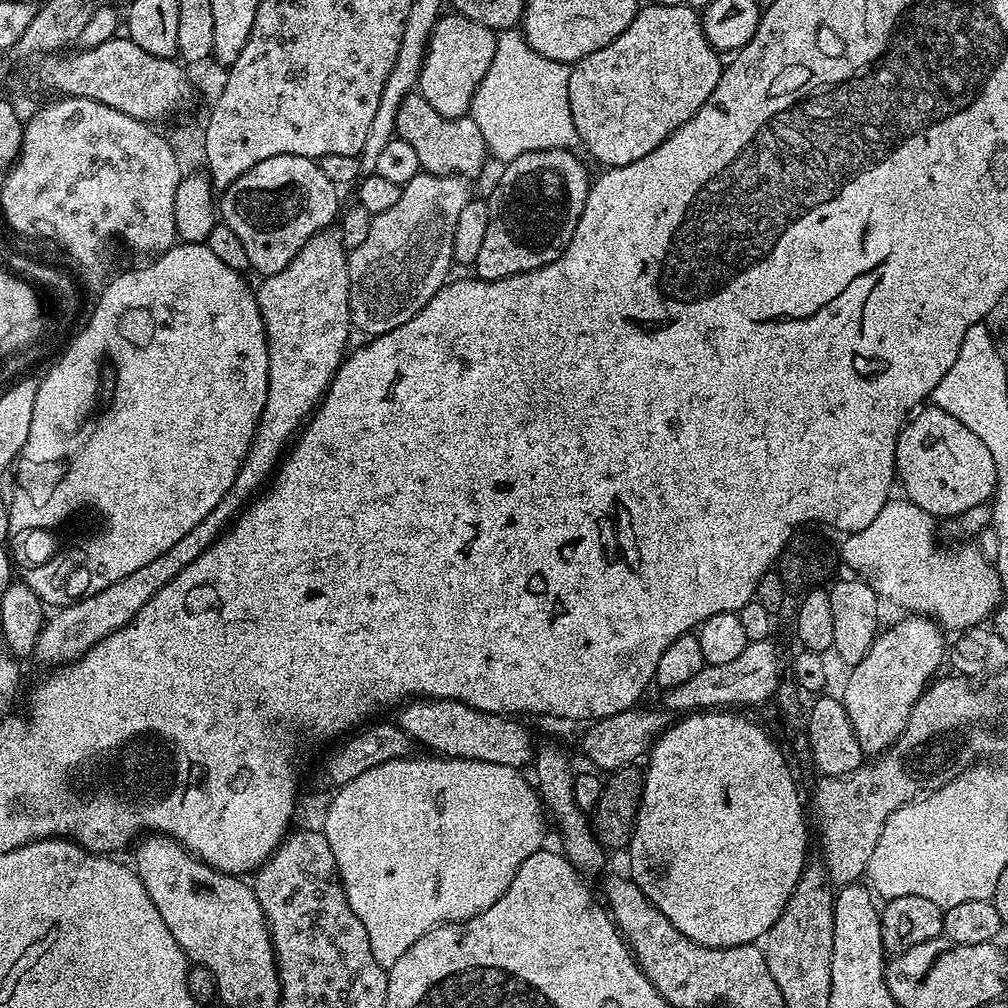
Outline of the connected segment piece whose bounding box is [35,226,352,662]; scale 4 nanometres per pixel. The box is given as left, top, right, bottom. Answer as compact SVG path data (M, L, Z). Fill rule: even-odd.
M329 226L322 232L315 234L305 242L298 250L298 254L278 274L265 276L259 281L260 288L255 289L256 301L262 314L264 333L268 339L268 393L266 394L266 406L262 406L262 418L258 418L258 426L254 430L254 438L250 442L250 450L222 502L198 522L166 554L154 558L154 562L142 566L142 570L134 570L130 578L122 578L122 582L114 582L114 586L106 586L93 596L87 596L85 600L79 600L77 604L65 604L59 610L47 617L44 628L40 631L40 637L36 642L35 655L44 660L52 660L57 656L57 661L64 662L69 658L83 656L89 648L94 647L103 636L108 636L114 630L118 630L123 624L128 624L142 608L158 592L174 574L180 574L190 562L194 562L205 550L213 544L216 537L221 535L233 523L234 517L245 507L245 504L265 485L265 482L273 475L274 467L280 462L282 453L289 447L290 441L301 431L302 422L311 417L314 409L319 405L323 395L328 390L328 383L332 381L333 374L340 367L340 361L346 355L348 344L348 332L352 328L350 318L350 278L348 277L348 252L344 247L339 231Z

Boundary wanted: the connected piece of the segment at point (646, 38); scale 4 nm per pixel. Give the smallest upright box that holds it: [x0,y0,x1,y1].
[568,2,721,169]

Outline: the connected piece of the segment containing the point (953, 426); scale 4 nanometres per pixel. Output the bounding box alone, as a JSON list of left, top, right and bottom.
[896,406,996,518]

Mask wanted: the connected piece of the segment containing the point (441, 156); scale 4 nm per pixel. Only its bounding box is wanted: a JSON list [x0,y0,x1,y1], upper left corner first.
[395,94,490,176]

